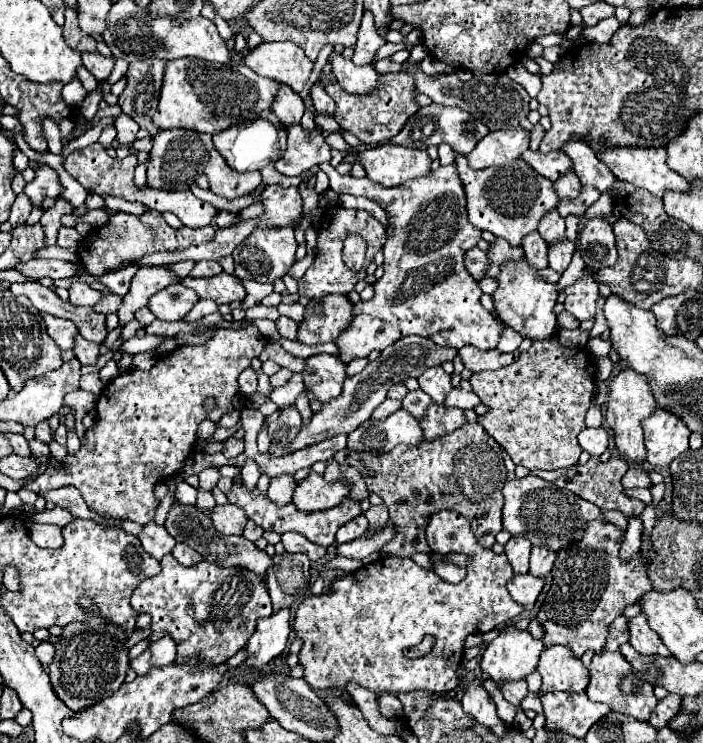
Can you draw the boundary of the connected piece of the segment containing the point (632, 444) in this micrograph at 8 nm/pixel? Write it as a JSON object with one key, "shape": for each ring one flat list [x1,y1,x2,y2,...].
{"shape":[[623,369,617,377,609,383,609,399,607,399,607,411,605,419,607,425,615,433,615,447,629,463,643,463,645,461,645,443,643,443,643,427,641,421,653,415,655,411,655,399,649,391,647,377,635,373,633,369]]}

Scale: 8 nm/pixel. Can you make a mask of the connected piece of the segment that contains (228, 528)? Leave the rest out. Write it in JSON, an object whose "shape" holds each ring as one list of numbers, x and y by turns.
{"shape":[[225,503,225,505,217,505,213,509,211,521,219,533,239,535,239,533,243,533,243,527,247,523,247,515,241,507,237,507,233,503]]}

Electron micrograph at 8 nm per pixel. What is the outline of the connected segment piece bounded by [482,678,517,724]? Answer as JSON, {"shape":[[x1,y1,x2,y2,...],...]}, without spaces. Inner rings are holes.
{"shape":[[484,679,482,685,496,704,499,717,507,721,507,723,512,724,517,713,517,708,505,700,501,691,491,679]]}

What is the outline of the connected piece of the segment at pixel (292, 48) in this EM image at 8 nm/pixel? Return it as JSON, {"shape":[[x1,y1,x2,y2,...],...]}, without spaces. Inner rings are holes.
{"shape":[[263,41,259,47,247,53,245,65,263,77,289,85,295,93,303,91,313,71,313,63,307,59,303,49,291,41]]}

